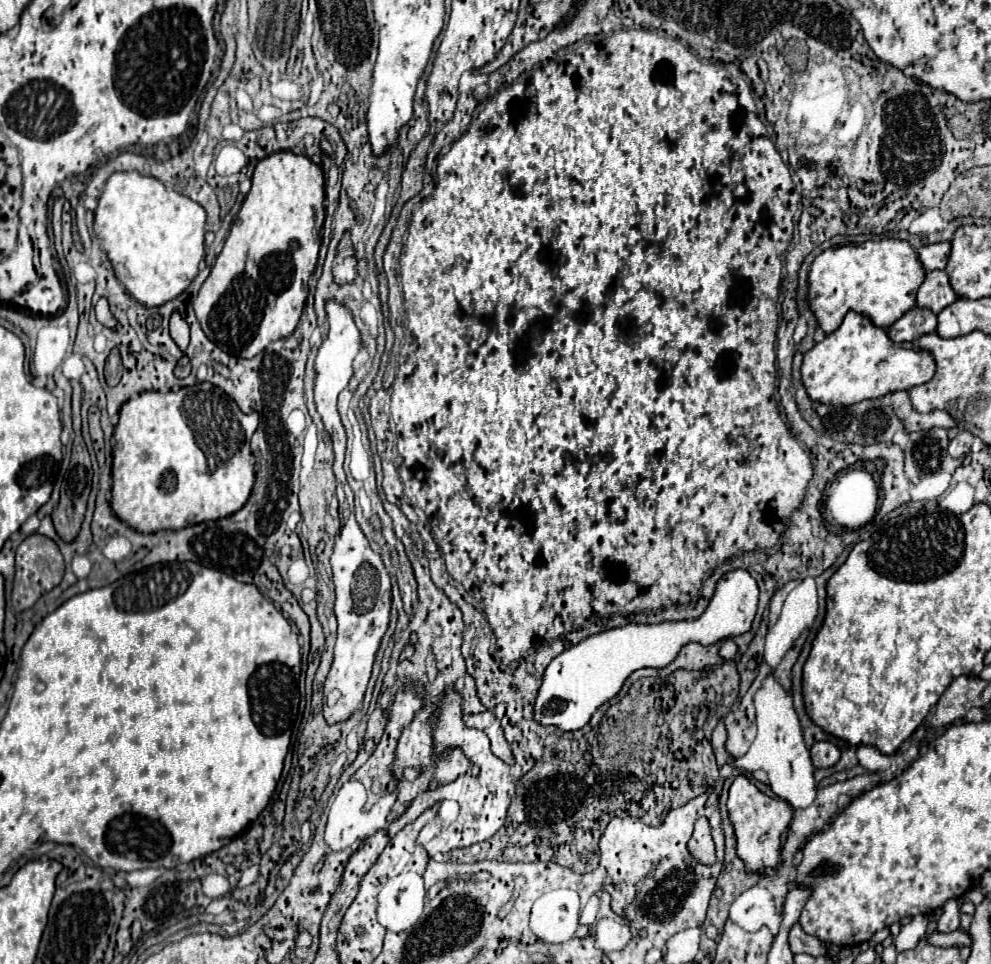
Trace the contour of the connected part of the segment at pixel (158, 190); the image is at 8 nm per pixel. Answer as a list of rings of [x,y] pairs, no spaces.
[[[115,172],[103,188],[99,206],[95,210],[95,234],[107,252],[117,280],[127,292],[143,306],[155,308],[177,298],[187,290],[199,272],[199,264],[205,258],[205,210],[187,196],[167,190],[159,180],[141,176],[137,172]]]

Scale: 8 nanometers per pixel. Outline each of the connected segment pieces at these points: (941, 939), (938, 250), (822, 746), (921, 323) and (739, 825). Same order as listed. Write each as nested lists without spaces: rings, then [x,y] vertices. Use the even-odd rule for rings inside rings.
[[[957,930],[953,934],[939,934],[937,932],[937,936],[931,940],[937,946],[971,946],[971,936],[965,934],[963,930]]]
[[[939,242],[939,244],[929,244],[919,250],[919,260],[927,272],[931,270],[943,270],[947,266],[947,256],[951,254],[951,244],[949,242]]]
[[[817,742],[811,746],[811,760],[815,768],[829,768],[837,764],[839,756],[841,756],[839,748],[831,742]]]
[[[913,308],[903,318],[899,318],[893,326],[887,328],[887,334],[893,342],[915,342],[925,334],[933,334],[937,330],[937,316],[927,308]]]
[[[737,776],[729,788],[727,810],[729,810],[729,820],[735,828],[737,852],[739,858],[745,862],[747,872],[765,874],[767,868],[779,868],[783,862],[781,836],[789,828],[789,822],[793,820],[793,808],[785,800],[765,796],[745,776]]]

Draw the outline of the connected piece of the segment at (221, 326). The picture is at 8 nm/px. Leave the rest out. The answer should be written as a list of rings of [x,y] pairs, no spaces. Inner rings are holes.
[[[275,152],[263,158],[253,172],[251,192],[245,196],[239,216],[231,226],[223,252],[217,256],[209,278],[195,298],[195,314],[205,336],[223,352],[239,358],[253,358],[269,342],[291,336],[297,328],[309,294],[309,278],[317,264],[321,230],[325,220],[325,174],[307,156]]]

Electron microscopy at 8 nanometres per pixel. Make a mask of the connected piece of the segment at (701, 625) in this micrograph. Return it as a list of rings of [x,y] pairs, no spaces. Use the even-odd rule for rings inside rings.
[[[747,570],[725,574],[715,588],[707,610],[697,620],[661,622],[661,624],[627,624],[611,628],[595,636],[587,636],[579,644],[567,648],[551,660],[543,674],[543,684],[535,700],[535,720],[543,726],[553,724],[563,732],[575,732],[589,724],[595,710],[615,698],[631,672],[641,668],[665,668],[675,660],[679,650],[689,642],[715,644],[725,638],[745,634],[757,612],[759,588]]]

